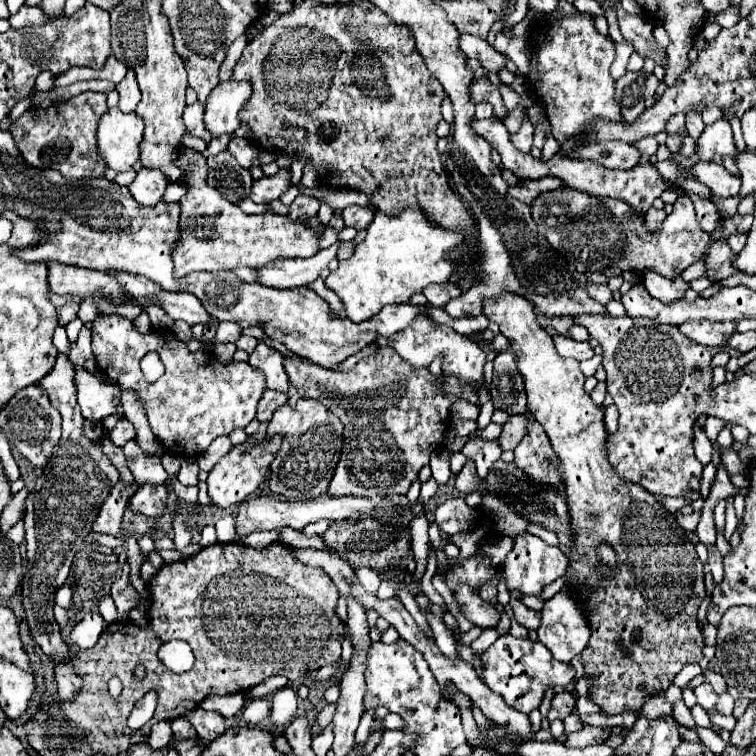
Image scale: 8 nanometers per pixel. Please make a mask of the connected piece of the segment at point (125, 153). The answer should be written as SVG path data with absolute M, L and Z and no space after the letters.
M109 108L97 124L97 150L103 156L105 164L115 172L131 170L131 166L139 160L139 142L143 138L143 120L131 112L123 114L119 108Z

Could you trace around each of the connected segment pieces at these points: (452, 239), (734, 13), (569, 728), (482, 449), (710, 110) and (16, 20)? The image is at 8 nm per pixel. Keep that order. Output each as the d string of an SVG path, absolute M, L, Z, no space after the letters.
M419 206L395 216L375 210L365 240L355 248L351 258L341 260L337 270L325 278L325 286L341 298L351 322L365 322L379 314L385 304L405 304L425 286L447 282L455 268L445 260L445 254L461 242L463 234L435 226L425 218Z
M729 8L729 10L723 10L719 16L717 16L717 24L721 24L723 28L731 28L739 22L739 10L737 8Z
M570 714L563 721L564 726L564 735L569 735L572 732L580 730L583 728L583 724L581 723L580 717L578 714Z
M469 440L463 450L461 450L467 460L471 460L477 468L477 474L481 478L487 476L489 468L493 466L493 462L497 462L501 458L501 450L499 450L499 444L497 440L493 442L485 442L485 440Z
M704 107L702 111L702 119L705 125L710 125L716 120L723 117L724 110L720 107Z
M23 6L17 14L13 14L9 18L9 24L11 24L11 28L25 28L25 26L35 26L35 24L39 26L39 24L43 24L47 20L51 20L51 18L45 16L41 12L41 8L37 8L37 6L27 8L27 6Z

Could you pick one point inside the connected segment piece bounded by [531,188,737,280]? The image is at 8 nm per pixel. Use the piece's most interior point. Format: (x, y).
(593, 234)

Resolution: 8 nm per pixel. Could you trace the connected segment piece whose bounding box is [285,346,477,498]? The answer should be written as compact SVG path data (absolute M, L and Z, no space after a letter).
M391 346L379 348L375 354L359 360L351 370L339 372L339 370L327 370L317 364L311 364L305 358L299 356L285 356L285 372L289 376L289 384L297 388L299 398L319 398L327 410L331 410L345 426L345 442L341 450L341 458L335 466L335 474L329 482L327 494L337 496L393 496L401 494L405 496L409 486L417 480L419 470L429 464L429 456L435 450L443 448L445 432L451 424L449 412L451 406L457 400L467 400L471 404L477 404L477 386L463 386L457 378L451 378L449 374L441 372L441 378L437 380L429 368L427 370L411 370Z

